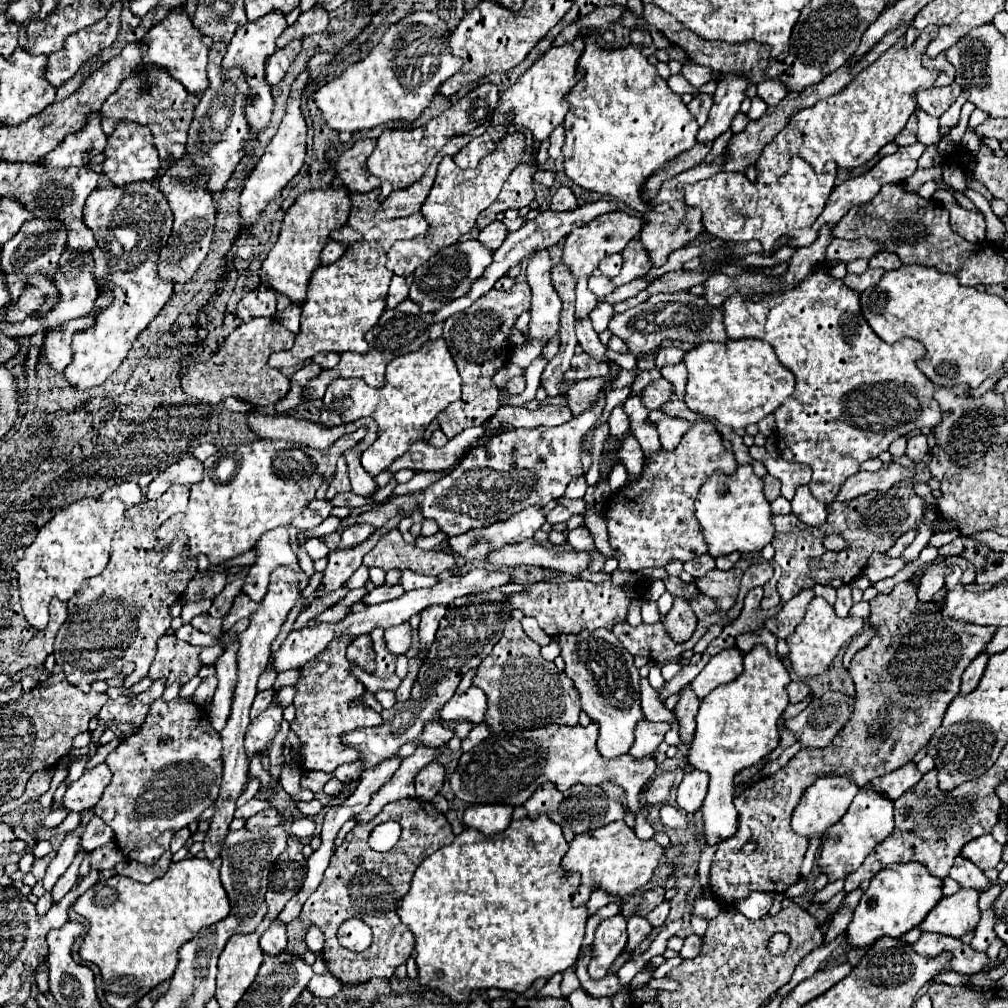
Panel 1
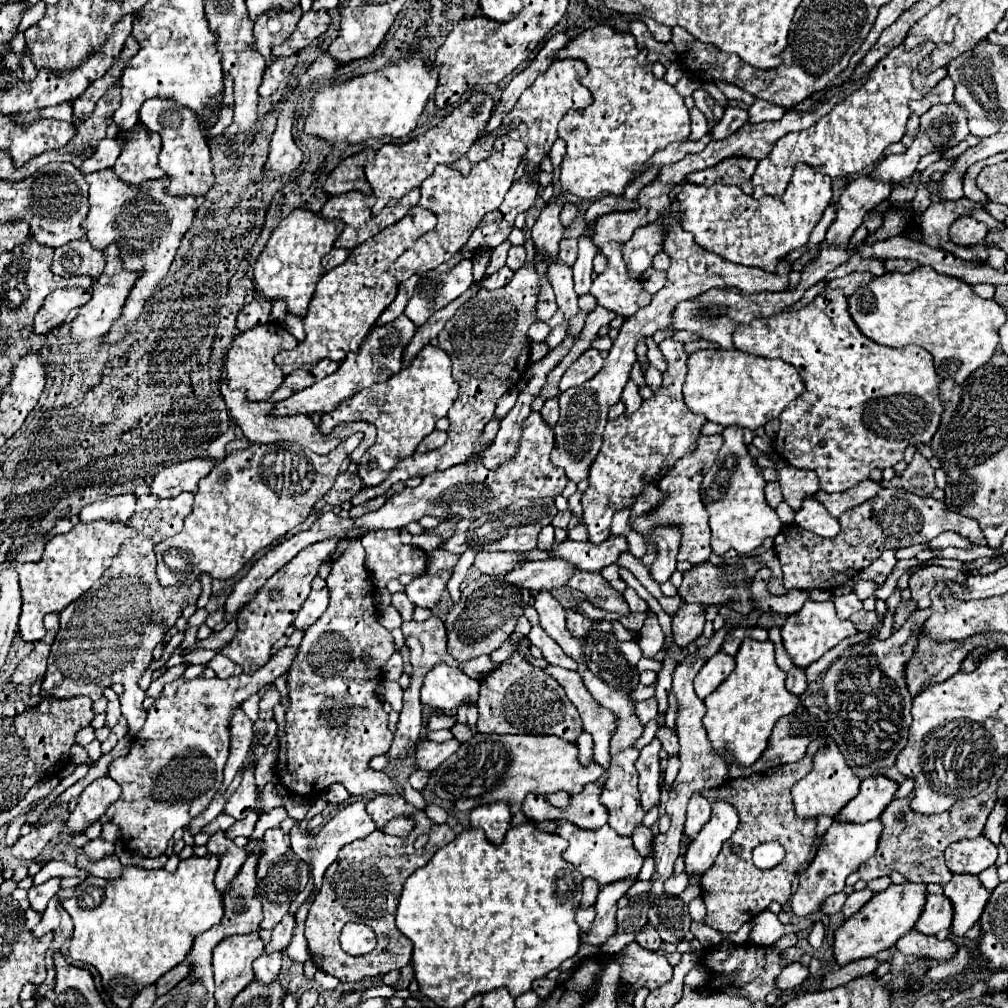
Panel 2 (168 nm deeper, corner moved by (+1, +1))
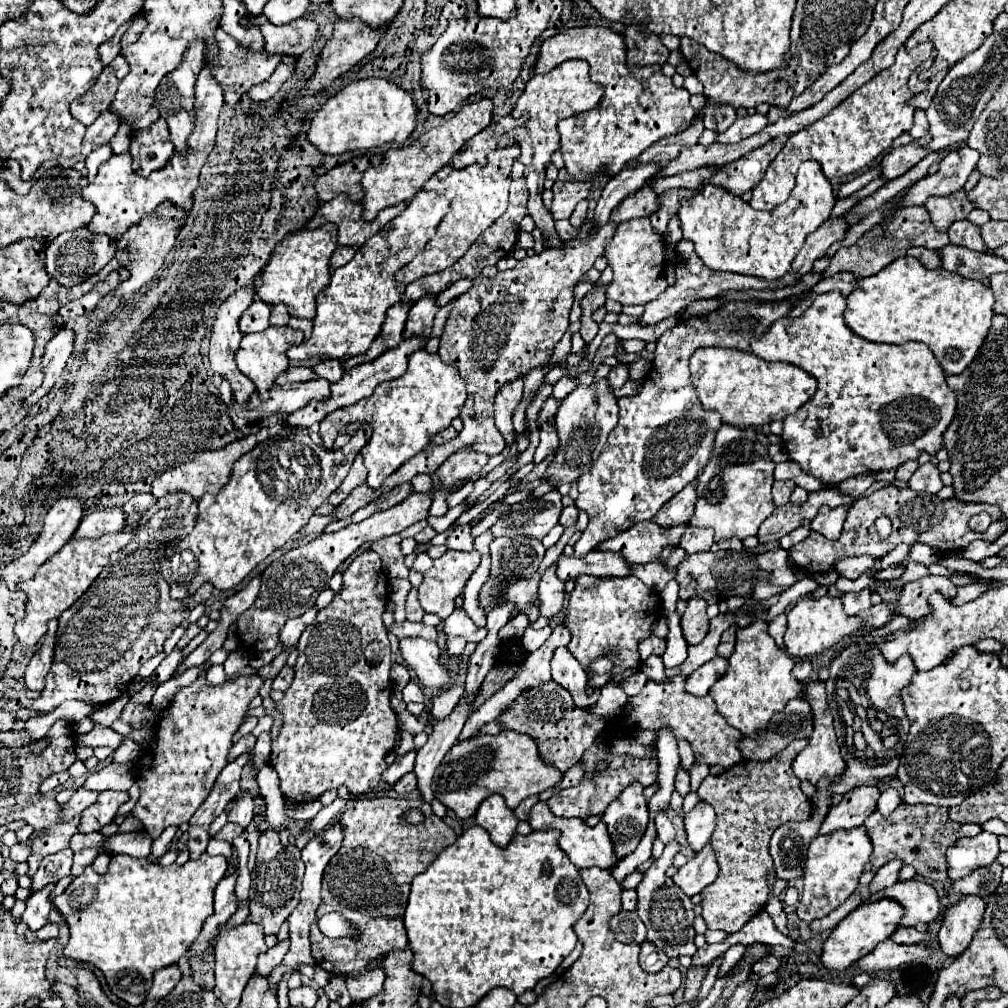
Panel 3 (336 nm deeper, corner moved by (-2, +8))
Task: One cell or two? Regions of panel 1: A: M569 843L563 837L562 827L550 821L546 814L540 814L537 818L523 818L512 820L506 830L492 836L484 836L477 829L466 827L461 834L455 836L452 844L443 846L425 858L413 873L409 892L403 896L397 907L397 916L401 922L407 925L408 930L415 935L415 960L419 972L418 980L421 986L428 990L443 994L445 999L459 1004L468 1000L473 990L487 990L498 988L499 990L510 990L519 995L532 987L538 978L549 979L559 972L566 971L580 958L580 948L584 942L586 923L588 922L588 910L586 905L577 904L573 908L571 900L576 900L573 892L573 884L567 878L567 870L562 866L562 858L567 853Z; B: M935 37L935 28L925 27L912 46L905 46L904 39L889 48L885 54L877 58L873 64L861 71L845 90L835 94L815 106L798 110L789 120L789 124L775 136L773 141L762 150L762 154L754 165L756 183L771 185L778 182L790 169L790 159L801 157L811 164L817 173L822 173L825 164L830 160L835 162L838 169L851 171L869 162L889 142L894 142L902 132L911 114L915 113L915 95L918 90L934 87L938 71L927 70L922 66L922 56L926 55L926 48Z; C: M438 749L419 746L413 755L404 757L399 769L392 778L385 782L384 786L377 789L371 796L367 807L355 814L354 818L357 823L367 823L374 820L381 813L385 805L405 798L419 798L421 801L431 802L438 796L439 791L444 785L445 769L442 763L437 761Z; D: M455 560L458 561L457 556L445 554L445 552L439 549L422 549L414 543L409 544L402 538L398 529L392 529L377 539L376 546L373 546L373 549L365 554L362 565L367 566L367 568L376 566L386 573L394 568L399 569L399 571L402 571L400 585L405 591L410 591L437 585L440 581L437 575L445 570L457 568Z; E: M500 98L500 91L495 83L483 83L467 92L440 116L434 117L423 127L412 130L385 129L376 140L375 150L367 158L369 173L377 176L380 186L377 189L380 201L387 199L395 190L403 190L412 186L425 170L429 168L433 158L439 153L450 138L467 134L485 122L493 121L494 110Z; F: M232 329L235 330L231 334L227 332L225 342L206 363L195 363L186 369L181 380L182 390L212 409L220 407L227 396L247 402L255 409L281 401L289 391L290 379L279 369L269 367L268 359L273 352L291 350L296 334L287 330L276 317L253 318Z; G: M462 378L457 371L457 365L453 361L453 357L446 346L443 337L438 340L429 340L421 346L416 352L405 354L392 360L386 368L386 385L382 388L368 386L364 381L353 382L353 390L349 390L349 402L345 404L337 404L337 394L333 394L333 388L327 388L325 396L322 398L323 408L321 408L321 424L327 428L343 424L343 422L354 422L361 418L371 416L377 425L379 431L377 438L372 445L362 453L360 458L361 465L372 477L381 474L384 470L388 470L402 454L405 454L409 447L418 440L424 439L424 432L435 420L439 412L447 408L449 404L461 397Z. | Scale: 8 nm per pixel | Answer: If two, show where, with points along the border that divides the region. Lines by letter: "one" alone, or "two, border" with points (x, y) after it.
A: one
B: one
C: two, border (436, 760), (425, 765), (414, 776), (413, 787), (416, 796)
D: two, border (402, 571), (411, 569), (417, 573), (436, 577)
E: one
F: one
G: one

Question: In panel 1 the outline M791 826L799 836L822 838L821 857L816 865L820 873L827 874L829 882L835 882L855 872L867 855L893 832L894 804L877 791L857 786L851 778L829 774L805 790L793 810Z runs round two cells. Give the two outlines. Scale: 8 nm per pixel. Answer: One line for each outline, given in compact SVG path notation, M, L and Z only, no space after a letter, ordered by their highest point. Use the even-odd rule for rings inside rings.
M829 774L829 776L818 778L808 790L805 790L800 802L793 810L791 826L795 834L808 839L815 835L823 837L823 833L829 826L841 820L853 798L859 793L859 789L857 783L845 776Z
M860 787L851 805L841 817L834 822L828 830L823 833L821 843L821 854L816 865L820 873L827 874L829 882L845 879L849 874L855 872L867 855L876 848L884 838L887 838L894 829L894 804L884 795L874 790Z

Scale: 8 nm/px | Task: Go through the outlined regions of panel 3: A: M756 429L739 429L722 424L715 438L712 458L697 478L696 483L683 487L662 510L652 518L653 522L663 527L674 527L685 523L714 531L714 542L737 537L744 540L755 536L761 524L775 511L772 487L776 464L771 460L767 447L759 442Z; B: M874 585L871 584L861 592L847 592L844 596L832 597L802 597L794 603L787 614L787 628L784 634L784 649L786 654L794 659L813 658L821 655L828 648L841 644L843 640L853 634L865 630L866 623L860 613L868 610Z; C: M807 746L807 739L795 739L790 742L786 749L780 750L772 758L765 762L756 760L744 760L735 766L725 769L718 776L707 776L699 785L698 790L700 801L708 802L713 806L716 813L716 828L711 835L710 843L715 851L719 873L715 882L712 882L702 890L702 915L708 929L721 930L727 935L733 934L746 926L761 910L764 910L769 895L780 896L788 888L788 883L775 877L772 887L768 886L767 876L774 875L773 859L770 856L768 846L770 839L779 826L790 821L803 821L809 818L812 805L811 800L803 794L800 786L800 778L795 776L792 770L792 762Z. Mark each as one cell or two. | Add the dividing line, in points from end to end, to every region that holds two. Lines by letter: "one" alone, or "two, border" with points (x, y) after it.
A: two, border (696, 483), (697, 498), (694, 510), (688, 519), (689, 523)
B: two, border (840, 598), (843, 609), (849, 615), (859, 615)
C: one

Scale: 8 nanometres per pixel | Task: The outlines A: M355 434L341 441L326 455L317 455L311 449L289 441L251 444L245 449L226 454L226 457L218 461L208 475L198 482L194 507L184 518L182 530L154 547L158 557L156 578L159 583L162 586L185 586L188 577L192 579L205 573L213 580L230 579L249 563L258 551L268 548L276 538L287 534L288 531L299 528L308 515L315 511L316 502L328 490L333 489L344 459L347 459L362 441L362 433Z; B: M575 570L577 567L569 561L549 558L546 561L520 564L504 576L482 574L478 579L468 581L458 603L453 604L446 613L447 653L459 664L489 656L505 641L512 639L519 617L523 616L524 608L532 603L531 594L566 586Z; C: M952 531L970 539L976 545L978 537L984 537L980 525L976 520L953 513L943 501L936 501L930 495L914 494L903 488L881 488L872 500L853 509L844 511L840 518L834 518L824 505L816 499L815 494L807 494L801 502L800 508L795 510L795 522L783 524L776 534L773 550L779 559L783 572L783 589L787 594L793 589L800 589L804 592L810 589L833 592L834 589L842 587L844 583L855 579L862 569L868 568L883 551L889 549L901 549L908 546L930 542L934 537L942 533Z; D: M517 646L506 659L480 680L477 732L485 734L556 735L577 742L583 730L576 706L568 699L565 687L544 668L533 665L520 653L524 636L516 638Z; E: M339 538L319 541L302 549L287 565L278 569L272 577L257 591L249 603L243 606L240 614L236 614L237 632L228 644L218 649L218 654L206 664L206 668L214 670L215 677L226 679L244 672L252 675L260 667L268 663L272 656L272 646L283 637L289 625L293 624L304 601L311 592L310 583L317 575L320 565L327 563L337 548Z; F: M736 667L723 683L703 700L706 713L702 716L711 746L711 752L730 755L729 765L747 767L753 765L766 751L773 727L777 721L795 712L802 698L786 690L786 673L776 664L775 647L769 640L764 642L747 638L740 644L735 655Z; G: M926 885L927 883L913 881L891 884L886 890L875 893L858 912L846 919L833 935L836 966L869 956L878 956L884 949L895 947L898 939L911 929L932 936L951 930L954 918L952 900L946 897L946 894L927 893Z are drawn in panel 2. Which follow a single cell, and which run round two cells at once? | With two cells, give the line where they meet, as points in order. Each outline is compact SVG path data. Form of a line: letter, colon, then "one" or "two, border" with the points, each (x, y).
A: one
B: two, border (504, 576), (509, 583), (516, 587), (526, 588), (531, 593)
C: two, border (839, 518), (840, 529), (832, 538), (820, 537), (810, 530), (794, 524)
D: one
E: two, border (218, 654), (220, 653), (235, 662), (243, 671)
F: one
G: two, border (927, 893), (923, 908), (913, 928)

